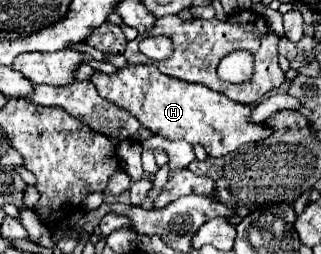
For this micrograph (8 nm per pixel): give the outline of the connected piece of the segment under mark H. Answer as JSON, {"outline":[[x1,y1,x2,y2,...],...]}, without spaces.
{"outline":[[129,64,113,76,95,72,91,76,91,82,103,98,111,100,119,108,133,112,153,134,169,140,187,140,189,144,199,144,209,156,215,158,237,150,245,142,265,140,273,132,265,122,257,124,251,120,251,106,233,102,221,92,207,88,205,84,193,84,163,76,155,66]]}

